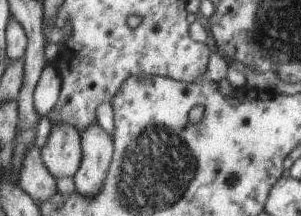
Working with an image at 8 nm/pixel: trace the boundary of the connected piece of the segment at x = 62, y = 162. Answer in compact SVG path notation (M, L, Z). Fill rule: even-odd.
M63 121L51 125L47 139L40 148L40 157L52 177L73 177L82 160L81 135L78 130Z

